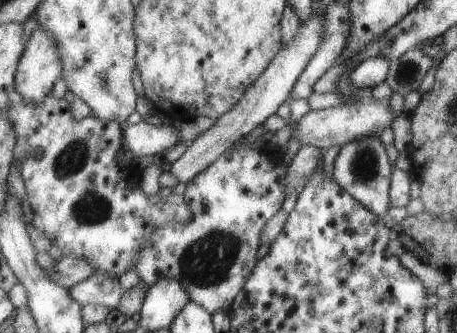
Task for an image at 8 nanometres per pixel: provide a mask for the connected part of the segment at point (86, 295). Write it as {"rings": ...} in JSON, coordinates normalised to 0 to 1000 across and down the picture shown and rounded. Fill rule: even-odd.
{"rings":[[[210,814],[206,826],[197,826],[193,838],[184,838],[179,850],[171,850],[153,868],[158,892],[168,898],[182,916],[232,916],[241,928],[260,928],[267,889],[274,871],[263,856],[260,832],[249,832],[243,820]],[[241,862],[241,874],[232,874]]]}

